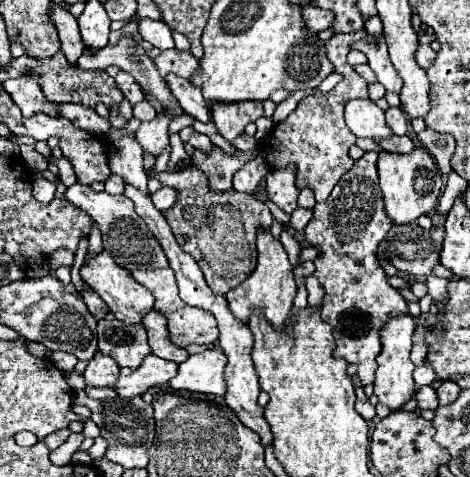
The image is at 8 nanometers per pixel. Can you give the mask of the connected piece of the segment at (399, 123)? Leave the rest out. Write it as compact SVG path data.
M388 108L386 110L386 122L392 128L392 132L398 136L404 136L408 132L408 120L400 108Z

